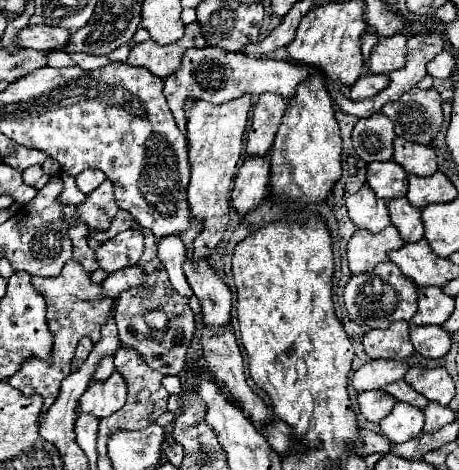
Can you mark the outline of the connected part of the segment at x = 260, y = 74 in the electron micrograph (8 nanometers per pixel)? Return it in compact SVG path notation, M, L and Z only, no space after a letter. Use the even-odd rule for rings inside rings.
M189 48L183 56L181 68L167 76L165 82L165 98L173 112L173 118L183 130L187 132L187 114L185 114L185 102L187 100L207 100L211 104L223 104L229 100L235 100L239 96L259 96L263 92L275 92L285 98L291 98L295 94L295 86L311 74L311 68L297 68L289 62L279 60L263 60L263 58L251 58L241 52L227 52L219 48Z

